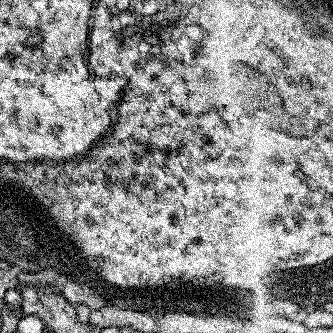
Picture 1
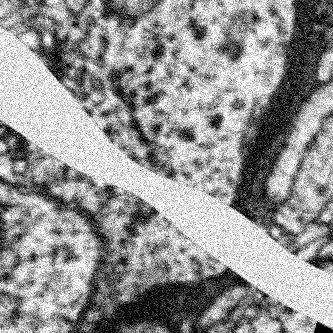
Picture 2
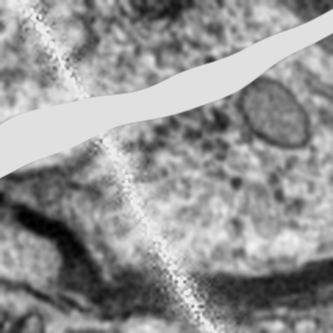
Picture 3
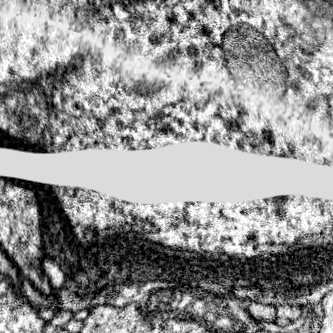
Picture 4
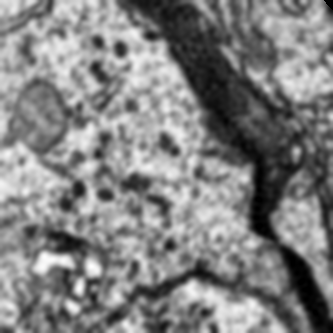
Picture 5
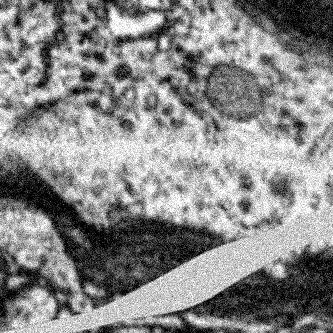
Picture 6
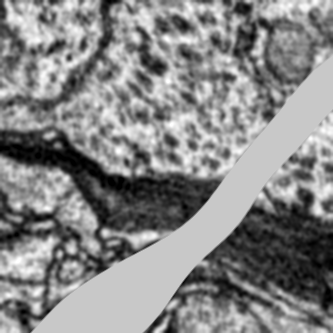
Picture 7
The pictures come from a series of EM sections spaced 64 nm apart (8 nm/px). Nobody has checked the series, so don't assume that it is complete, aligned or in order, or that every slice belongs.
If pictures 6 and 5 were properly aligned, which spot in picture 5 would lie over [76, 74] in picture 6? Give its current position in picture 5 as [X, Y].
[156, 259]

